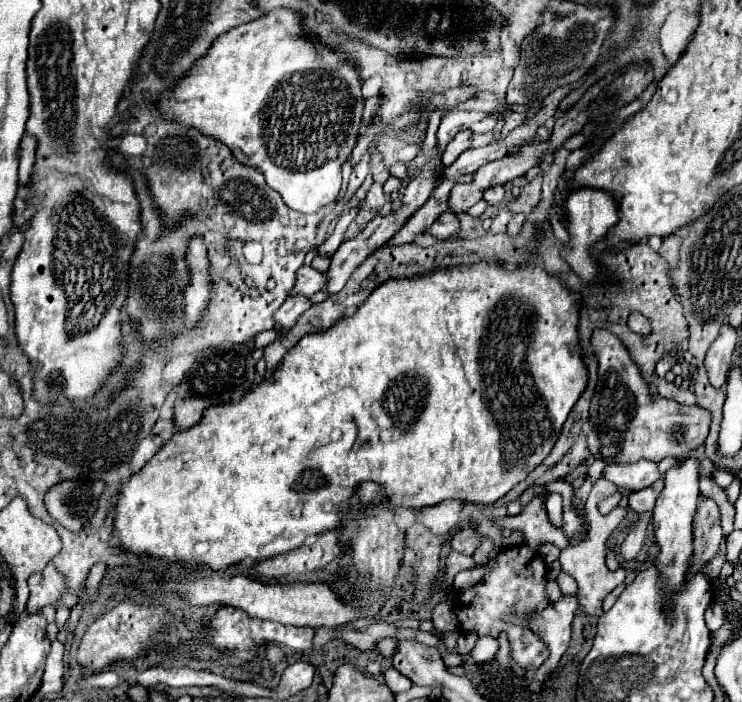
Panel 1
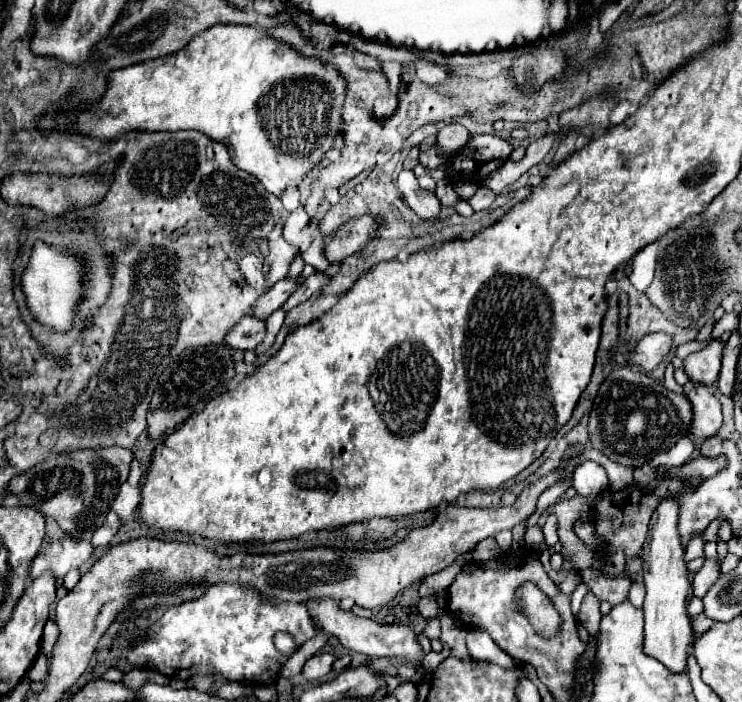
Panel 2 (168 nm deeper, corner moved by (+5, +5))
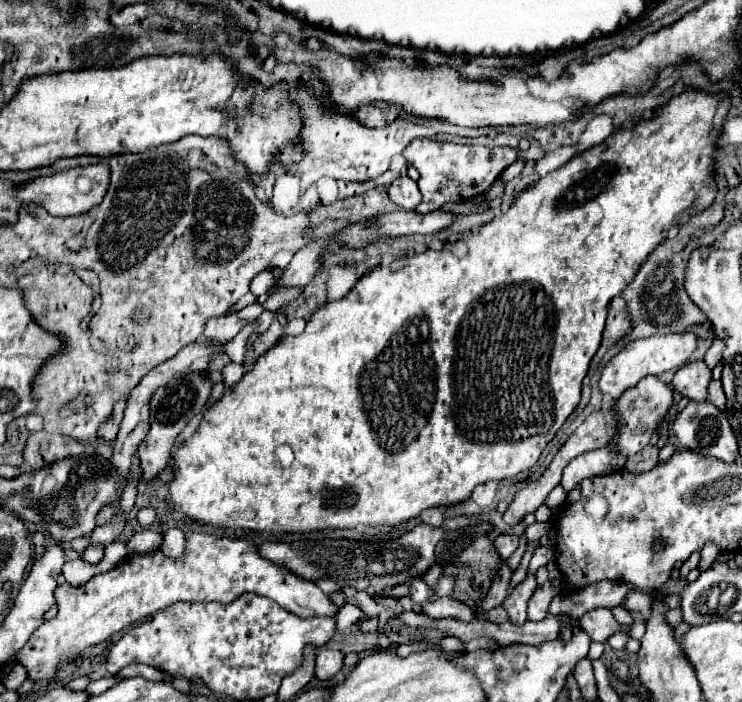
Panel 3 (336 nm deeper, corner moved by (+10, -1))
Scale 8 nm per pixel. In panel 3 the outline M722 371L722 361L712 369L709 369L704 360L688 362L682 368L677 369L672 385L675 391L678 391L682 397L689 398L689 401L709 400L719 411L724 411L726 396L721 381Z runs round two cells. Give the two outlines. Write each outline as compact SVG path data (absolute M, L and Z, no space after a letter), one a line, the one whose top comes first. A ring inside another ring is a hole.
M696 360L677 369L672 385L682 397L686 396L689 401L701 402L708 398L710 379L712 379L712 369L709 369L704 360Z
M722 361L712 368L712 379L710 379L708 387L708 398L709 402L712 402L719 411L724 411L726 409L726 396L723 391L721 375L723 371Z

